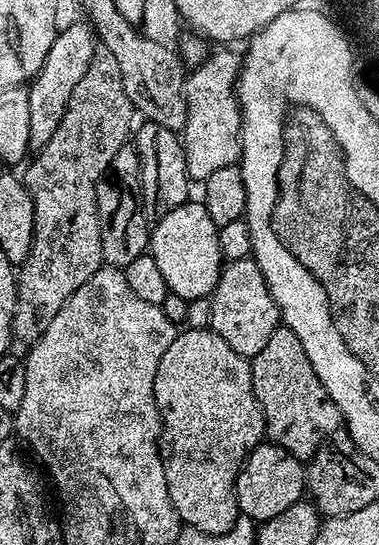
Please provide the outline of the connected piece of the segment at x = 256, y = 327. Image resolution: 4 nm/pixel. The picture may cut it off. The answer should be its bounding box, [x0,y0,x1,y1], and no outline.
[210,256,282,357]

